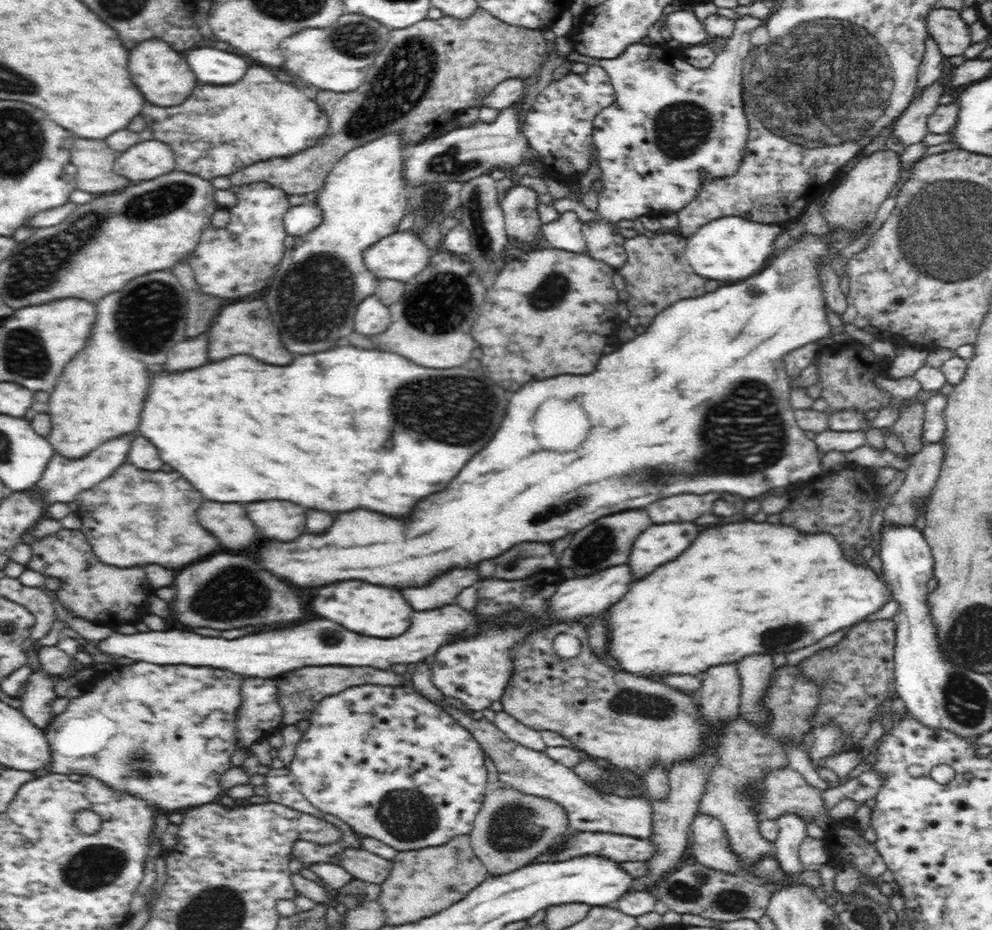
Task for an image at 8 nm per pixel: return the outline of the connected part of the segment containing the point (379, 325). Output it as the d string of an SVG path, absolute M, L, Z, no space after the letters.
M376 294L368 296L356 307L354 330L364 336L380 334L392 322L392 309L393 307L382 303Z

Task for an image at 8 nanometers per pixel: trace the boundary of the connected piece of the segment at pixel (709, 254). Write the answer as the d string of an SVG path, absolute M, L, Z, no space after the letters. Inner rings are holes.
M722 217L708 222L687 239L685 257L691 270L712 280L742 280L760 272L773 258L777 236L786 225L752 222L740 217Z

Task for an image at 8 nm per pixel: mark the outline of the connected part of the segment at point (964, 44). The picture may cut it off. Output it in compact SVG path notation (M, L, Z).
M934 7L925 21L928 37L944 56L960 56L972 44L971 30L956 9Z

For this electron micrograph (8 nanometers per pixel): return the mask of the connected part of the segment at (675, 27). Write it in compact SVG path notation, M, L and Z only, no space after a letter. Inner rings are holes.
M685 9L671 12L666 17L667 30L680 46L700 45L706 40L706 29L692 11Z

